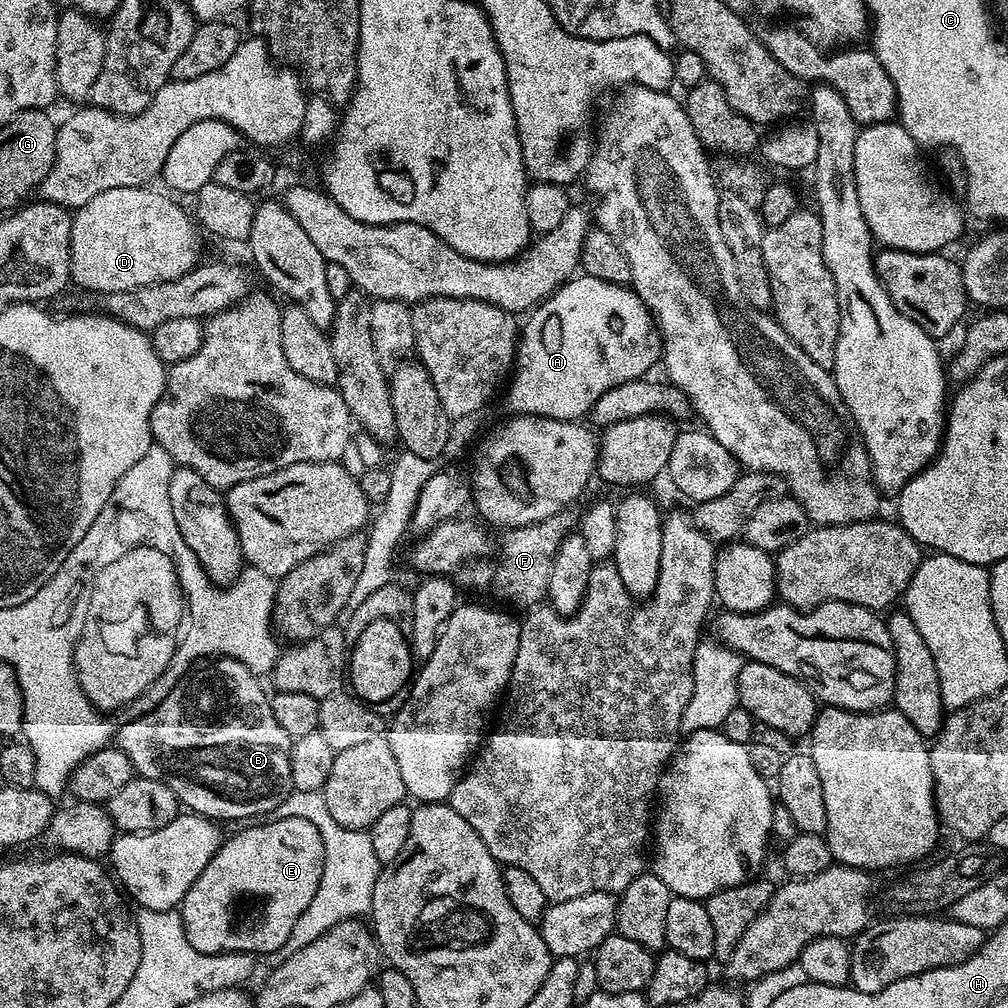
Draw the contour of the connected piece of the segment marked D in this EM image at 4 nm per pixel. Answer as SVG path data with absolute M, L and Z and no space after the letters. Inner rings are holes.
M152 186L102 190L102 194L90 198L86 206L75 209L70 238L73 285L77 284L78 287L84 288L80 290L88 294L134 290L138 286L150 286L158 282L170 282L174 278L182 278L201 263L201 233L198 231L197 221L189 213L188 217L171 200L173 199L171 195L160 192L155 192Z

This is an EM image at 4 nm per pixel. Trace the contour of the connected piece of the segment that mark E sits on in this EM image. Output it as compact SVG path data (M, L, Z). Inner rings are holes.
M297 816L272 819L249 823L229 840L227 837L214 858L206 862L206 870L202 870L194 886L186 890L178 911L184 919L186 938L194 950L211 956L217 956L220 952L276 952L286 942L286 938L290 938L290 930L294 930L294 922L302 918L302 910L314 902L314 894L318 894L318 882L322 882L324 861L322 834L318 834L318 826Z

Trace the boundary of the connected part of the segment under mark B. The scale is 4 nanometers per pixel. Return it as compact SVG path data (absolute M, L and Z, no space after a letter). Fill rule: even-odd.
M229 656L209 659L207 662L193 667L188 675L182 677L174 686L174 690L170 690L170 694L166 694L166 698L162 698L162 702L153 712L145 712L136 720L121 723L114 737L115 747L120 748L126 754L126 758L130 758L132 770L136 776L154 778L154 782L162 782L166 786L170 786L170 790L174 790L181 805L189 813L207 816L209 820L217 822L225 822L224 820L248 822L253 818L267 817L269 814L275 813L281 802L294 791L292 775L290 774L290 754L292 753L293 739L286 734L286 730L282 730L282 726L278 726L278 722L274 719L274 710L269 693L267 691L264 693L260 689L260 680L261 677L257 673L242 666L242 662L231 660Z

